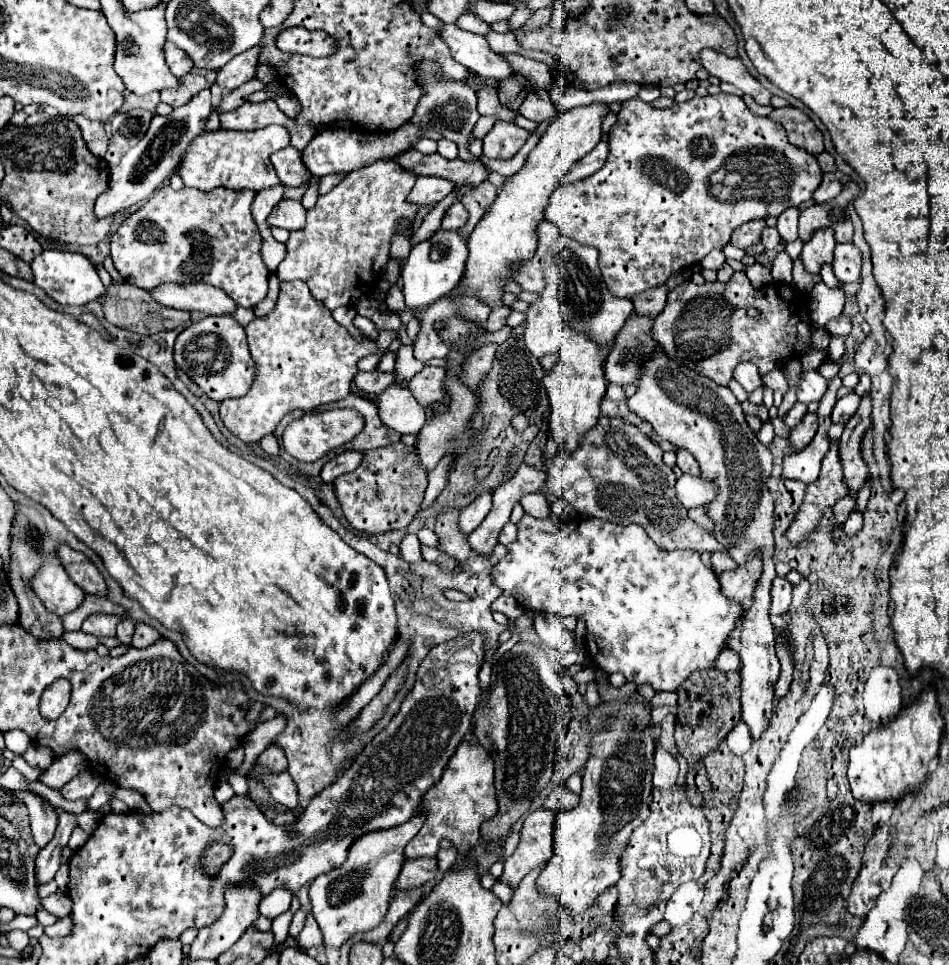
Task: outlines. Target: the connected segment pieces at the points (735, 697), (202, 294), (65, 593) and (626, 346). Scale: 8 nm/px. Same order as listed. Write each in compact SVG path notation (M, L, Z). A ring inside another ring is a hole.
M712 668L712 672L708 672L708 678L706 678L706 690L704 690L704 672L694 672L676 690L676 694L678 694L676 732L680 732L680 736L684 736L684 740L688 742L688 748L678 748L678 754L692 768L700 760L704 760L704 756L708 756L742 718L740 716L742 714L740 712L740 672L734 672L734 670L720 672ZM702 736L708 736L708 738L702 738Z
M160 284L148 292L162 306L200 312L200 314L232 314L236 302L220 288L212 288L208 284Z
M58 558L44 560L38 572L32 576L30 588L46 606L48 612L64 616L76 610L84 600L84 590L80 590L66 574Z
M632 314L620 334L614 340L614 346L604 362L606 380L624 386L632 384L638 378L638 364L644 354L652 352L656 346L652 338L652 322Z

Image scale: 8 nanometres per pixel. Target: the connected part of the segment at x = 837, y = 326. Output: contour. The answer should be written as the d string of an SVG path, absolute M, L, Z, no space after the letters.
M840 314L838 318L834 318L834 320L826 326L826 330L830 332L830 336L848 336L850 330L852 330L852 320L850 320L850 316Z

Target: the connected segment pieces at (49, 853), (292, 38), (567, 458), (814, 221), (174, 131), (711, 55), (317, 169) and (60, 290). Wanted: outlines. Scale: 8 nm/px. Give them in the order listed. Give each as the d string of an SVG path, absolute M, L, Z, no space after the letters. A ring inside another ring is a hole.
M60 812L60 822L56 828L54 838L48 842L48 846L44 846L38 856L36 856L36 882L38 884L46 884L54 878L56 870L60 868L60 856L62 850L66 848L70 834L76 826L76 816L68 814L68 812Z
M302 26L286 28L278 34L276 44L288 54L303 54L314 58L328 57L336 52L336 40L324 32L310 32Z
M600 416L598 424L584 436L578 450L564 454L556 452L554 458L548 458L548 480L544 486L544 494L556 494L558 498L568 500L578 512L588 514L592 518L608 520L614 524L640 524L648 536L664 550L696 550L696 552L723 551L725 548L704 528L700 528L696 522L688 518L688 512L684 506L676 500L674 494L674 484L676 476L670 466L662 462L664 450L660 444L656 444L652 438L648 438L638 426L634 426L628 420L622 418L610 418L610 416Z
M846 182L840 196L830 200L828 204L816 204L800 212L798 220L798 236L808 242L818 228L830 226L836 232L838 242L850 242L854 234L852 220L848 216L848 202L858 196L860 188L856 182Z
M204 88L198 92L188 104L182 108L176 108L170 116L154 116L152 126L142 136L142 140L120 160L118 166L110 170L110 188L96 200L96 216L106 218L110 214L120 212L122 208L130 208L134 204L146 202L152 192L172 174L176 172L180 164L180 156L184 156L188 144L206 132L206 120L212 114L212 102L210 102L210 90Z
M704 48L704 52L700 52L700 60L702 66L710 72L710 76L740 88L744 94L750 94L762 106L770 104L772 94L746 70L740 58L730 58L712 48Z
M404 124L394 132L382 132L382 134L372 134L370 140L366 144L360 144L356 138L358 134L354 130L346 130L346 128L328 128L324 132L318 132L314 136L314 140L308 144L308 148L304 148L304 152L300 152L302 156L302 164L308 168L308 172L312 172L314 176L322 178L326 174L338 172L338 174L348 174L352 170L364 168L376 160L390 160L396 154L414 148L416 142L420 140L420 132L426 128L418 128L412 124Z
M44 250L30 262L30 266L34 272L34 284L40 286L50 298L54 298L60 304L82 306L90 300L98 300L106 292L98 272L84 254L68 250Z

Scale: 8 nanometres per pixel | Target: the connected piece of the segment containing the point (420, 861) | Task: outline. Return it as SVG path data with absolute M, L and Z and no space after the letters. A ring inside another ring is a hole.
M416 858L416 860L406 860L400 876L396 880L396 888L400 890L408 890L408 888L416 888L416 886L424 886L428 882L432 882L432 878L436 876L436 858Z

